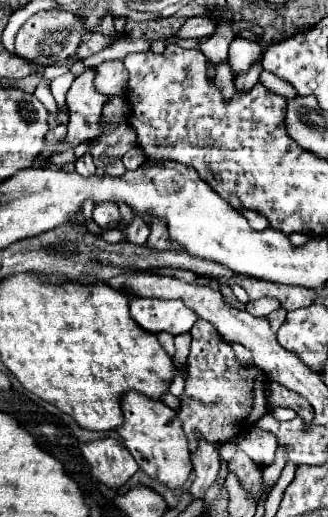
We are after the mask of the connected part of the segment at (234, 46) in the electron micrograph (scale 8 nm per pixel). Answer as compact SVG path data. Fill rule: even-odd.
M235 37L229 47L229 67L231 67L233 77L245 73L251 67L251 63L255 63L261 57L259 53L261 53L261 49L255 41Z

